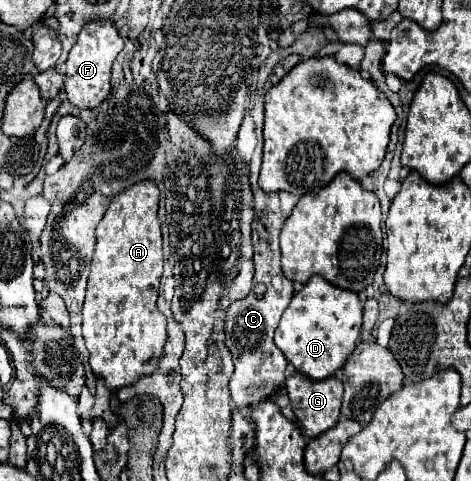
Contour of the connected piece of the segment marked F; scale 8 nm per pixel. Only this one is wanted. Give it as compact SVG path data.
M99 19L99 21L87 23L81 29L77 43L69 53L67 73L65 73L65 93L75 107L93 109L105 101L105 97L111 93L111 85L109 85L111 63L115 61L121 49L123 49L123 39L119 37L119 31L115 29L113 21Z

